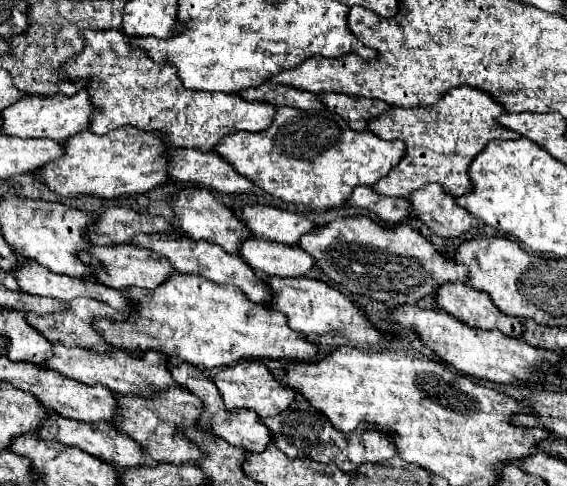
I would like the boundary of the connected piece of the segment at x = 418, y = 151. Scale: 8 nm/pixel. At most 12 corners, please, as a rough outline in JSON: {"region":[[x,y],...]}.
{"region":[[481,88],[391,108],[369,130],[407,144],[373,186],[409,196],[429,182],[473,192],[469,164],[491,140],[521,138]]}

